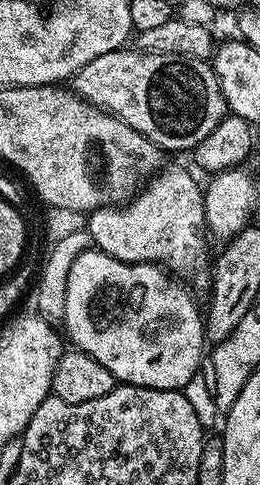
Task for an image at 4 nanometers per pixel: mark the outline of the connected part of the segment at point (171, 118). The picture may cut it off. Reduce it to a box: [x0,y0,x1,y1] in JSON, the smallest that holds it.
[70,48,229,151]

